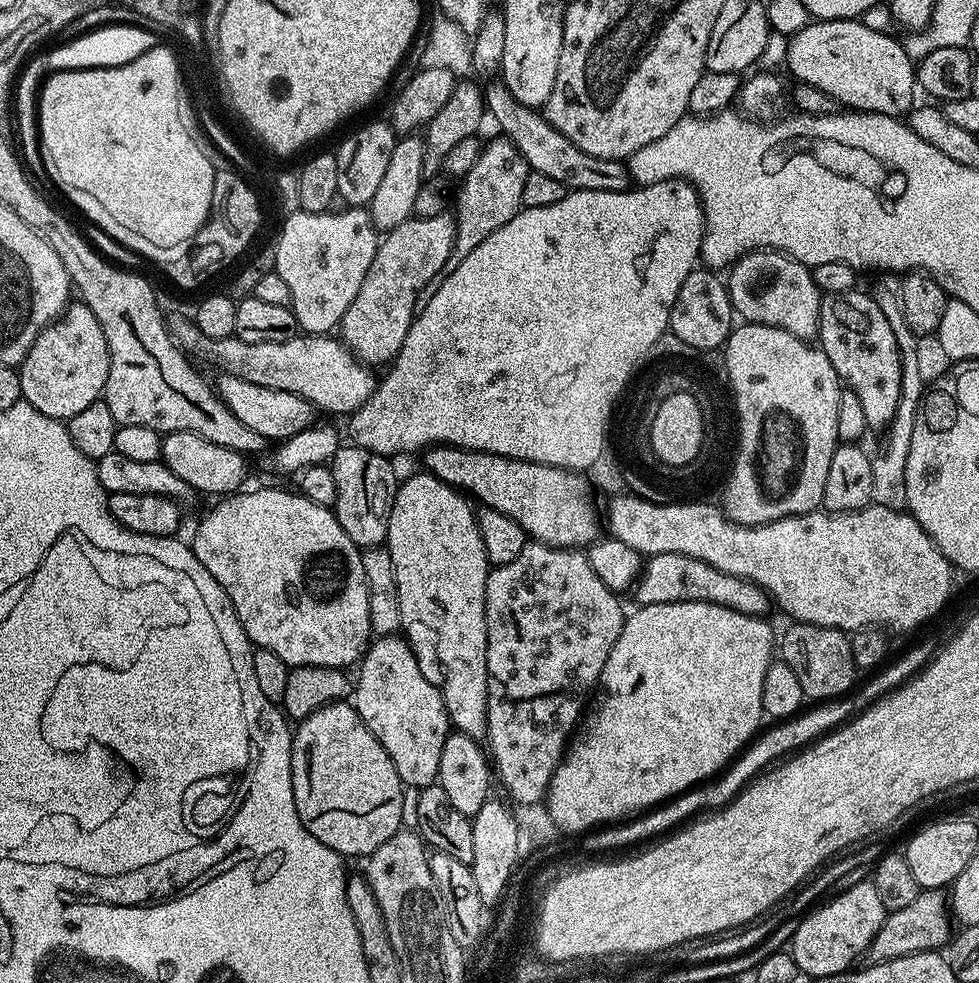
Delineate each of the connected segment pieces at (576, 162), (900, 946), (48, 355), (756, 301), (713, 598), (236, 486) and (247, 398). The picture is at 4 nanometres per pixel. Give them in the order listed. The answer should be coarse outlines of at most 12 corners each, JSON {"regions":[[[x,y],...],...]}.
{"regions":[[[500,78],[487,115],[531,171],[573,192],[629,191],[625,161],[578,150]],[[939,888],[885,915],[867,959],[943,949],[954,935]],[[82,302],[43,328],[20,394],[66,422],[101,399],[106,334]],[[775,250],[738,257],[728,297],[741,321],[820,335],[812,268]],[[686,554],[643,561],[636,604],[710,602],[763,617],[760,585]],[[169,432],[162,462],[193,493],[245,487],[245,453],[202,434]],[[224,374],[214,387],[242,426],[265,441],[313,427],[298,394]]]}

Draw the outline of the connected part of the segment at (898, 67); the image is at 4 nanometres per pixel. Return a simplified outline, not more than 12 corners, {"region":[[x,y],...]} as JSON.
{"region":[[863,19],[787,41],[801,84],[848,110],[907,117],[914,61]]}

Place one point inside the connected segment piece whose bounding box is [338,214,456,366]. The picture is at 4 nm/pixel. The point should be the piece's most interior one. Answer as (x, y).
(374, 328)

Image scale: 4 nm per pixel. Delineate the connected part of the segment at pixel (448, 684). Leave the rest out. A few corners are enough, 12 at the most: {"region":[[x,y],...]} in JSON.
{"region":[[401,483],[386,549],[403,636],[434,634],[451,727],[488,735],[486,578],[473,501]]}

